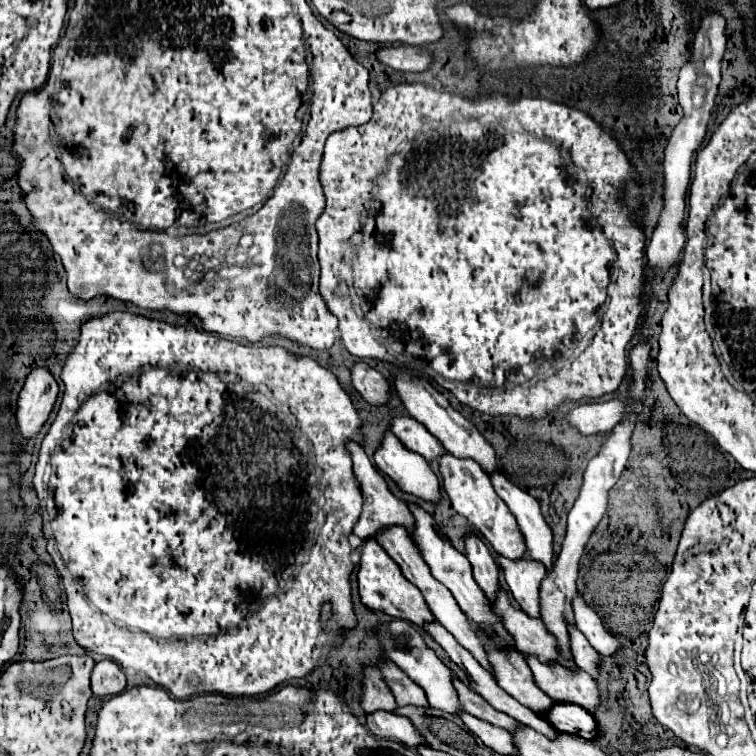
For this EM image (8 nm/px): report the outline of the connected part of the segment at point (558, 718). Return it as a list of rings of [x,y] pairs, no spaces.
[[[556,702],[552,706],[552,710],[548,710],[546,720],[558,732],[576,734],[584,740],[592,740],[592,736],[596,736],[596,720],[592,720],[592,714],[576,704]]]

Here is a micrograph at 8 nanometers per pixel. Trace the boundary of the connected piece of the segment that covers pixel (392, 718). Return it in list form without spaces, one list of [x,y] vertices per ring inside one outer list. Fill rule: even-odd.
[[[374,712],[366,716],[366,726],[376,734],[378,738],[392,738],[398,740],[410,748],[426,744],[424,736],[416,732],[414,724],[398,714],[388,714],[388,712]]]

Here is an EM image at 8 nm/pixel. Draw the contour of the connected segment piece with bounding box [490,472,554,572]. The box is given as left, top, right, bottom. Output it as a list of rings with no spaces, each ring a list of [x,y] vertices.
[[[498,472],[492,474],[490,480],[492,480],[496,494],[508,504],[510,512],[516,516],[518,526],[526,538],[530,558],[544,564],[546,572],[550,572],[550,568],[554,564],[552,530],[546,524],[544,516],[540,514],[540,504],[532,496],[528,496],[528,492],[514,486]]]

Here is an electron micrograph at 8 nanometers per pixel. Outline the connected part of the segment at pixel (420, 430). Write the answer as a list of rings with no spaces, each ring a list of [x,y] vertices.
[[[400,416],[392,420],[392,432],[400,438],[404,448],[424,456],[426,462],[434,462],[446,454],[444,446],[432,436],[420,422],[410,416]]]

